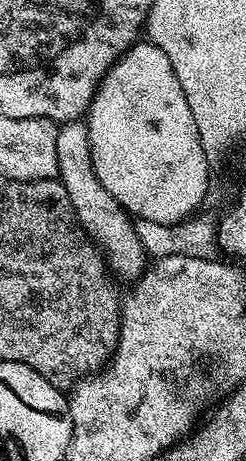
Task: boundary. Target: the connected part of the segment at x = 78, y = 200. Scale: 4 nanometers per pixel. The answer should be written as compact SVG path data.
M82 120L67 121L55 133L57 166L59 179L65 186L65 192L72 202L75 219L83 231L95 240L102 249L109 269L114 273L136 278L140 276L146 264L146 255L142 250L138 235L135 234L133 219L122 204L112 198L108 190L96 178L91 164L89 127Z

